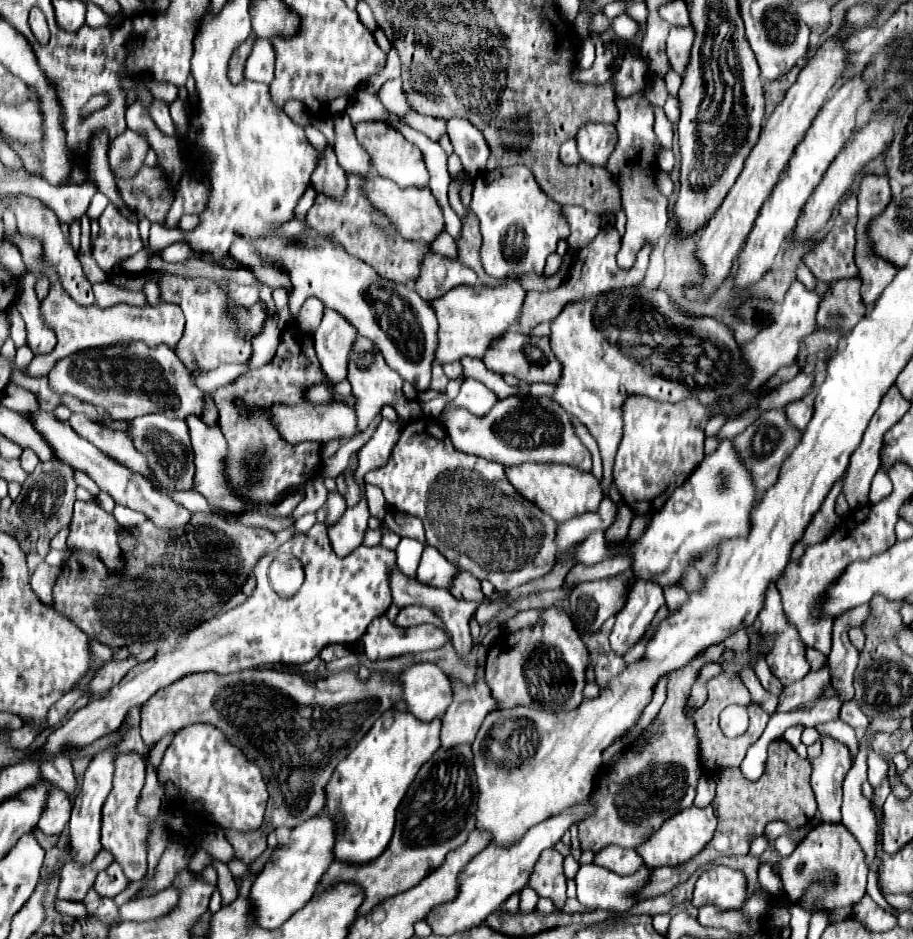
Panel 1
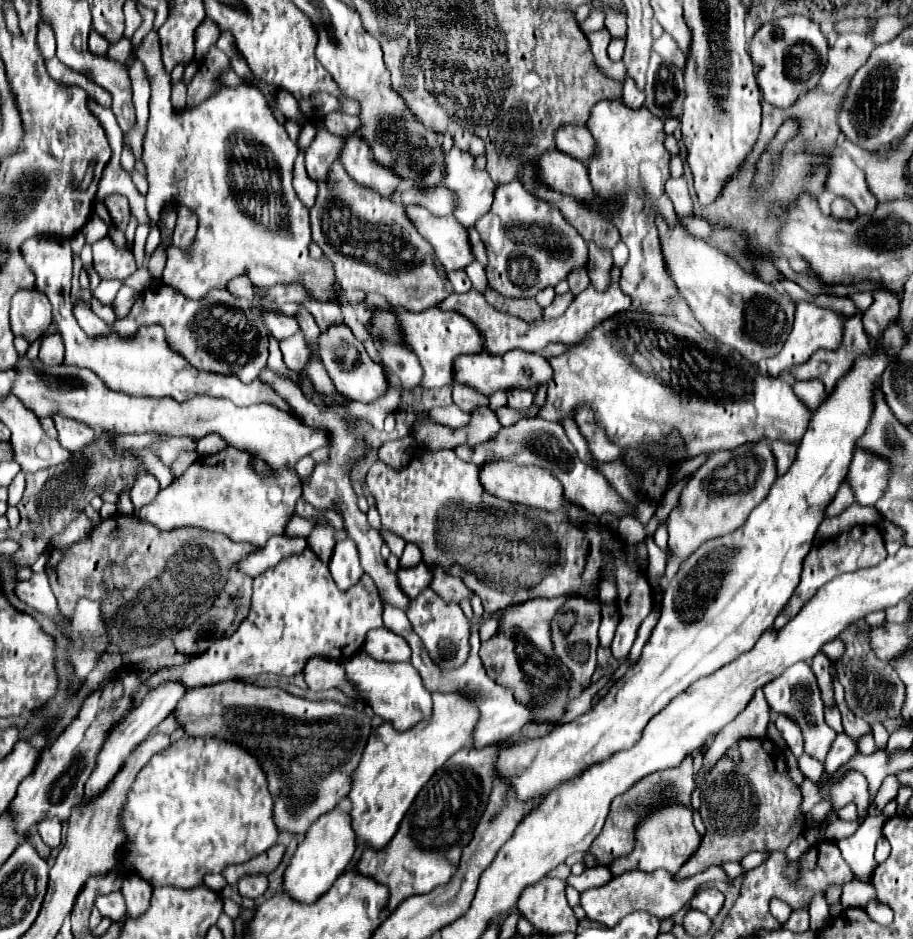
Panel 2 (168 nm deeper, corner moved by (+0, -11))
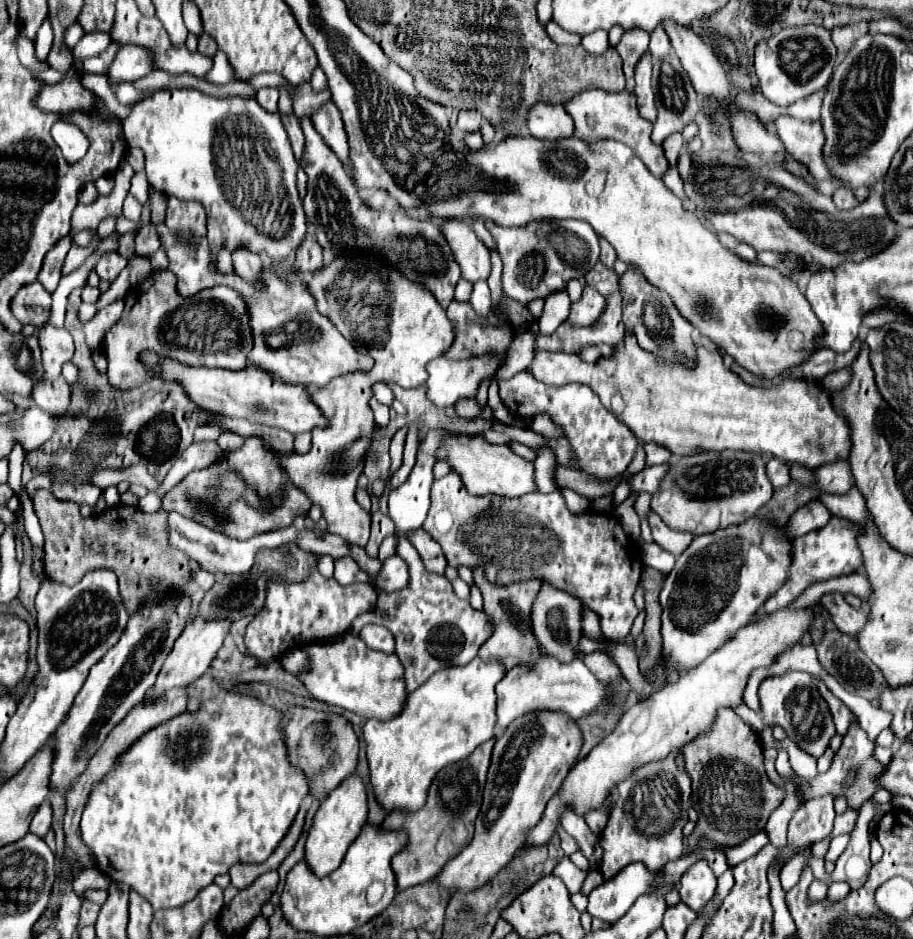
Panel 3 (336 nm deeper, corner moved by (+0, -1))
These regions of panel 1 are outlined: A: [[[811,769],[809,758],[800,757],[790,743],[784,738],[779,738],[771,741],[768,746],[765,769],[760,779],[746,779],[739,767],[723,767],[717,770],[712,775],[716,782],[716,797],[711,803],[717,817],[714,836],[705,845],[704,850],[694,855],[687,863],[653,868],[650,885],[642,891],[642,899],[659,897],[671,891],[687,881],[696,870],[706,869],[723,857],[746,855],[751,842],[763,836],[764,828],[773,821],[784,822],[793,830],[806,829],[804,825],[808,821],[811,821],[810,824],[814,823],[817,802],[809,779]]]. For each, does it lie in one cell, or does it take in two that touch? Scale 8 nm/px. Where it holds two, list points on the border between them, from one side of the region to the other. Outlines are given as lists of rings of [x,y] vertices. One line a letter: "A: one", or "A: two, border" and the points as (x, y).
A: one

